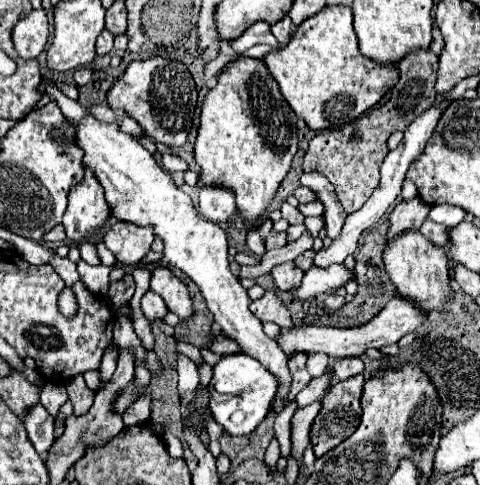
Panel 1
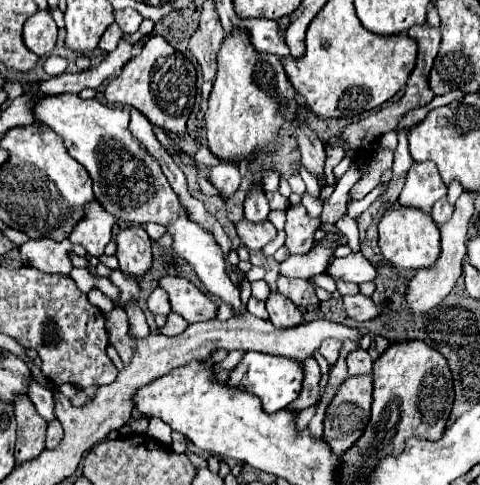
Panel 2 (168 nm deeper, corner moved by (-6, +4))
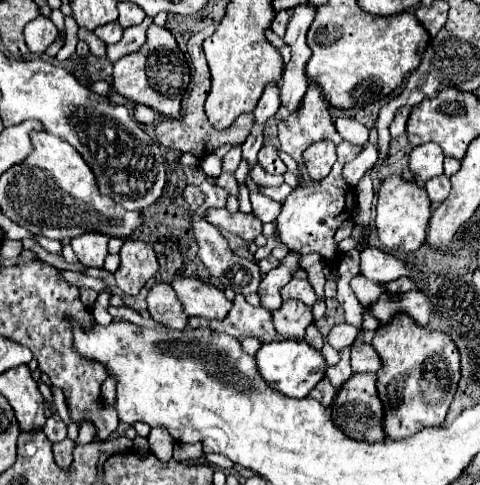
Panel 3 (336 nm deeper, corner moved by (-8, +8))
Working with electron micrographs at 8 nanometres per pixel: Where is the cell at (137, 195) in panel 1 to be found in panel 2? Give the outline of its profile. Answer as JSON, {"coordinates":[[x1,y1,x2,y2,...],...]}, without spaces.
{"coordinates":[[60,94,38,100,34,106,34,114,34,122,50,126,56,134,60,134,70,156,88,170,94,180,94,196,110,214,124,222,142,226,148,222,166,226,168,234,174,238,174,252,194,268,204,288,218,300,226,302,236,316,244,316,248,312,246,304,240,298,240,288,226,274,226,258,218,248,218,242,200,224,190,220,188,210,180,204,178,194,170,188,170,182,160,170,160,164,128,130,128,108,110,108,100,104,96,98,82,100,76,94]]}

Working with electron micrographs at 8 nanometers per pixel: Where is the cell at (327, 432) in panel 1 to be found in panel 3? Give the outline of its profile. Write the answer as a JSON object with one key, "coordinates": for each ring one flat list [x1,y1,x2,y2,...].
{"coordinates":[[354,374,354,376,350,376,348,382,344,382,344,386,340,388,340,392,336,394,336,400,334,400,332,422,348,438,362,440,362,442,384,442,386,440,384,430,382,430,384,408,378,398,378,390,376,390,376,374]]}

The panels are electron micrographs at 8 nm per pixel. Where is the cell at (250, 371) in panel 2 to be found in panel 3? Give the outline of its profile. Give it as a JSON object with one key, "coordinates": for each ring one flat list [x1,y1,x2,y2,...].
{"coordinates":[[274,340,268,344,262,344,262,348,256,354,260,374,264,380,278,392,290,396,290,398,306,398,308,392,324,378,326,374,326,360,320,350,312,348,304,340]]}

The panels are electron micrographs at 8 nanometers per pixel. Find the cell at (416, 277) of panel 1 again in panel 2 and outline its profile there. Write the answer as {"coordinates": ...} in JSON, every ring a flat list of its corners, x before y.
{"coordinates":[[392,206,378,224,378,246,382,250,382,256,392,262,394,266,406,268,406,270,418,270,418,268,432,268,438,260,440,252,440,232,434,224,432,216,418,212,416,208,400,208]]}

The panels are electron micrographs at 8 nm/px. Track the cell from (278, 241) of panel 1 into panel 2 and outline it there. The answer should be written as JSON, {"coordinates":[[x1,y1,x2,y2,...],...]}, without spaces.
{"coordinates":[[242,220,236,224,238,236,242,238,242,244,248,250,262,250,268,242,272,242,278,234,278,230,274,228,272,222,260,222,260,224,252,224,248,220]]}

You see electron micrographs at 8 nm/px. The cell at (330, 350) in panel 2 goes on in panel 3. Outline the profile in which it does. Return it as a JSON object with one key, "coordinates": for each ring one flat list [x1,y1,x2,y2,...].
{"coordinates":[[344,322,344,324,340,324,340,326,334,326,326,340,328,340,336,350,342,350,342,348,346,348,346,346,352,346,358,334,360,334,360,328,350,326,350,324]]}

